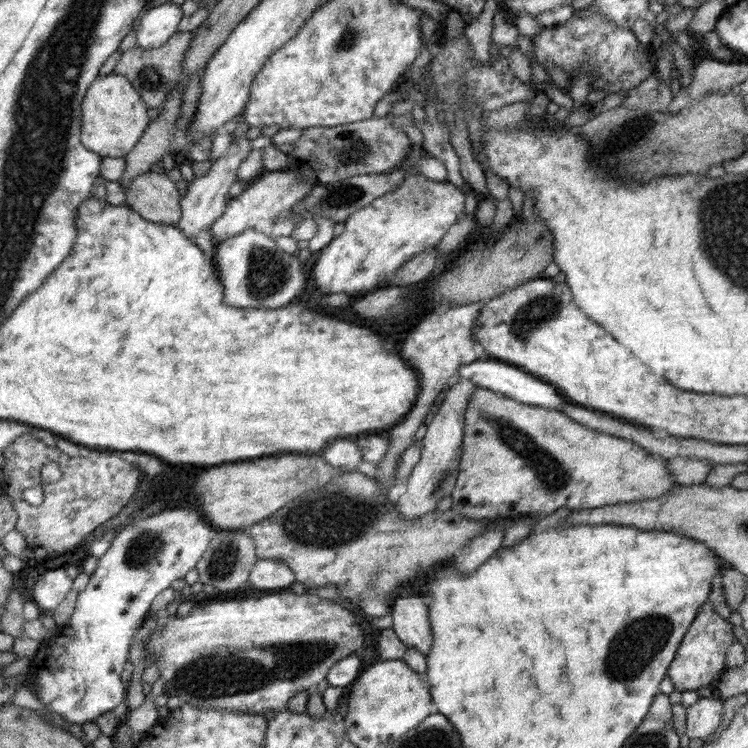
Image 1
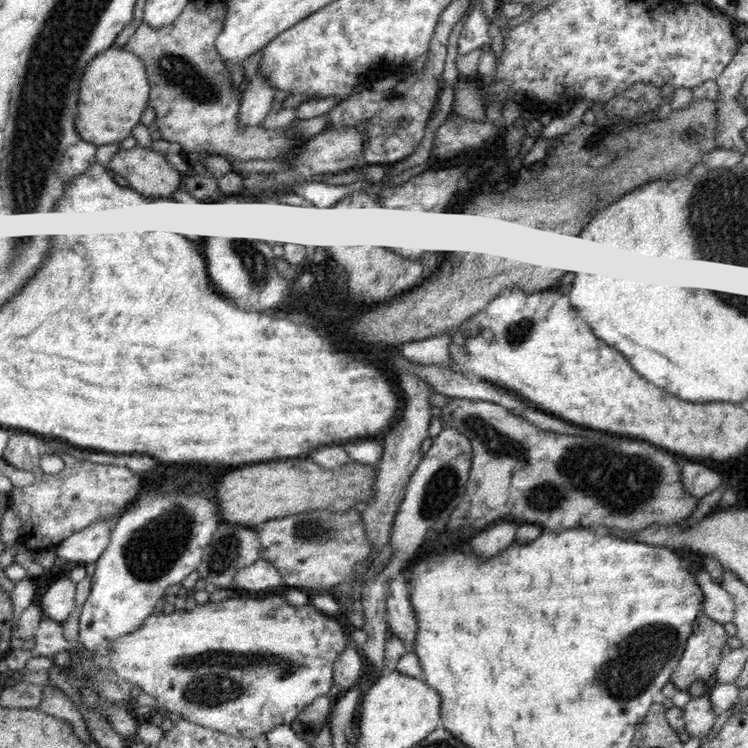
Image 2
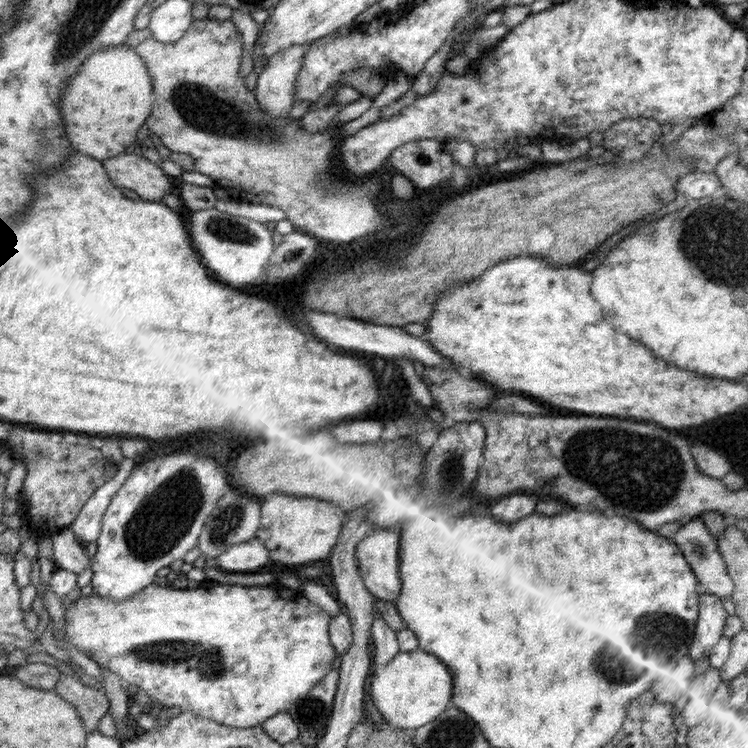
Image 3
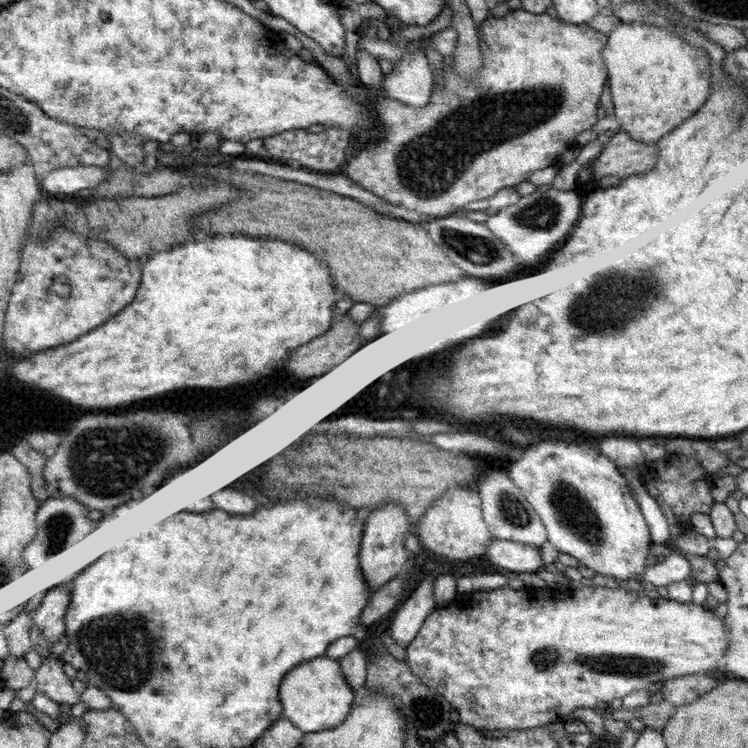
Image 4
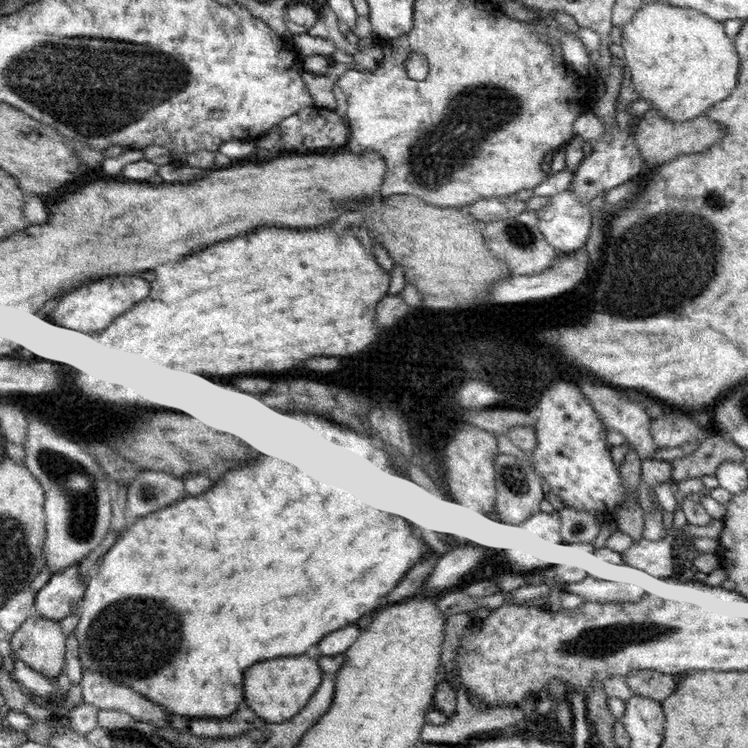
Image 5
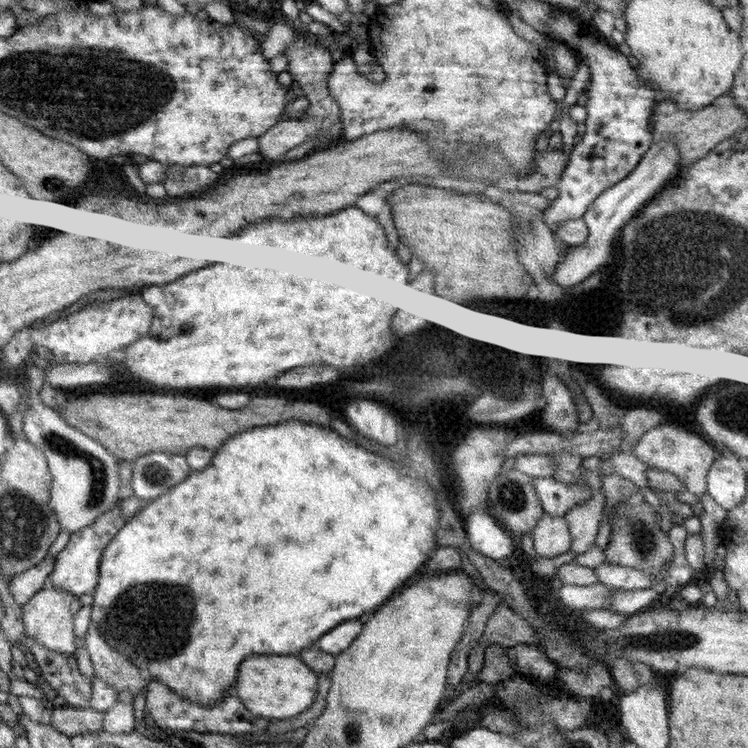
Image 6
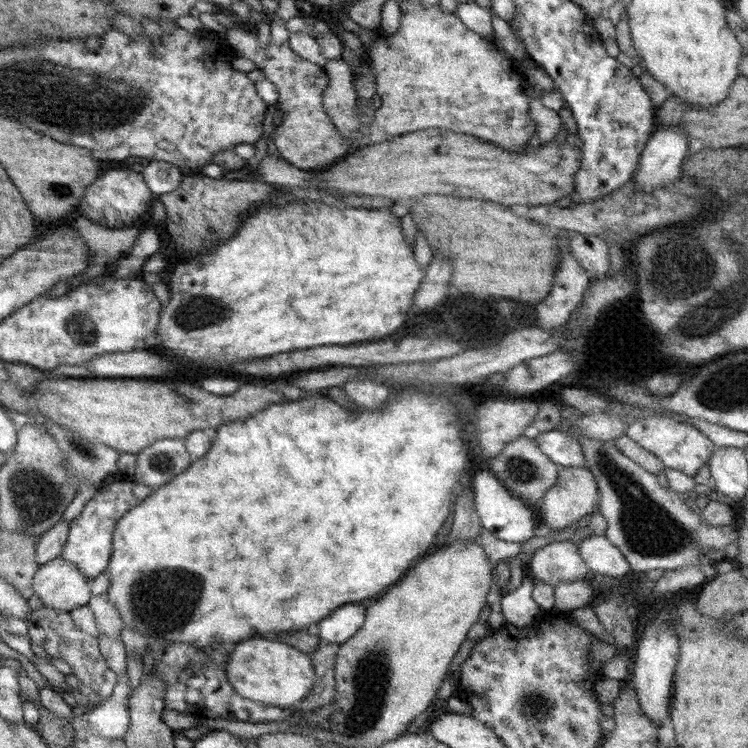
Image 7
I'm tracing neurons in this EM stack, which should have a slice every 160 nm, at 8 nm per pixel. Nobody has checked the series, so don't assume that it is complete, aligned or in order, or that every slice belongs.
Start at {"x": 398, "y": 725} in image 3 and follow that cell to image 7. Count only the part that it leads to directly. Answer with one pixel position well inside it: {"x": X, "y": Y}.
{"x": 265, "y": 671}

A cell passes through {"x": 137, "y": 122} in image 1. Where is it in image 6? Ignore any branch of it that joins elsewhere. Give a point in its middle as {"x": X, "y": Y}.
{"x": 682, "y": 43}

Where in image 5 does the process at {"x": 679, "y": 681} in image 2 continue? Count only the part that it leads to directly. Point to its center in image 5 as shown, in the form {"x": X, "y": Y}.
{"x": 66, "y": 591}

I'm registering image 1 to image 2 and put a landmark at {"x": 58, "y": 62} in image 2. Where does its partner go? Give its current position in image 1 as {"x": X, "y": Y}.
{"x": 57, "y": 73}

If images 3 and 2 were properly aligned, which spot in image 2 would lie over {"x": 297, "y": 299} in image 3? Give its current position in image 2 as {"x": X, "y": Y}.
{"x": 291, "y": 310}

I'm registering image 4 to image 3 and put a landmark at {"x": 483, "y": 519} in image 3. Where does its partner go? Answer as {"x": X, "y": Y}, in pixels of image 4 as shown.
{"x": 275, "y": 527}

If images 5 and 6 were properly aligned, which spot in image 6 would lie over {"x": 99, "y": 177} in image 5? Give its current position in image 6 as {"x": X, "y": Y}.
{"x": 96, "y": 182}

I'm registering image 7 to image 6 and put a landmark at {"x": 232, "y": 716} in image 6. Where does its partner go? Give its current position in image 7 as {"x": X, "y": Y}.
{"x": 234, "y": 704}

